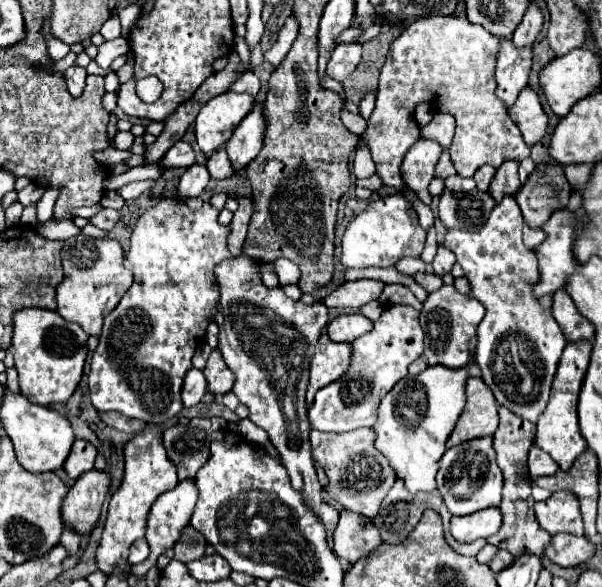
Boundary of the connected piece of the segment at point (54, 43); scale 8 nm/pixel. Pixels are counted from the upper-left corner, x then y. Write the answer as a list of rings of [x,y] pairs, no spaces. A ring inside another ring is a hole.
[[[46,20],[44,22],[44,34],[46,34],[46,46],[48,46],[48,56],[52,58],[52,60],[60,60],[60,58],[64,58],[68,52],[70,52],[70,46],[68,44],[64,44],[62,40],[56,40],[56,38],[52,38],[50,36],[50,22]]]

